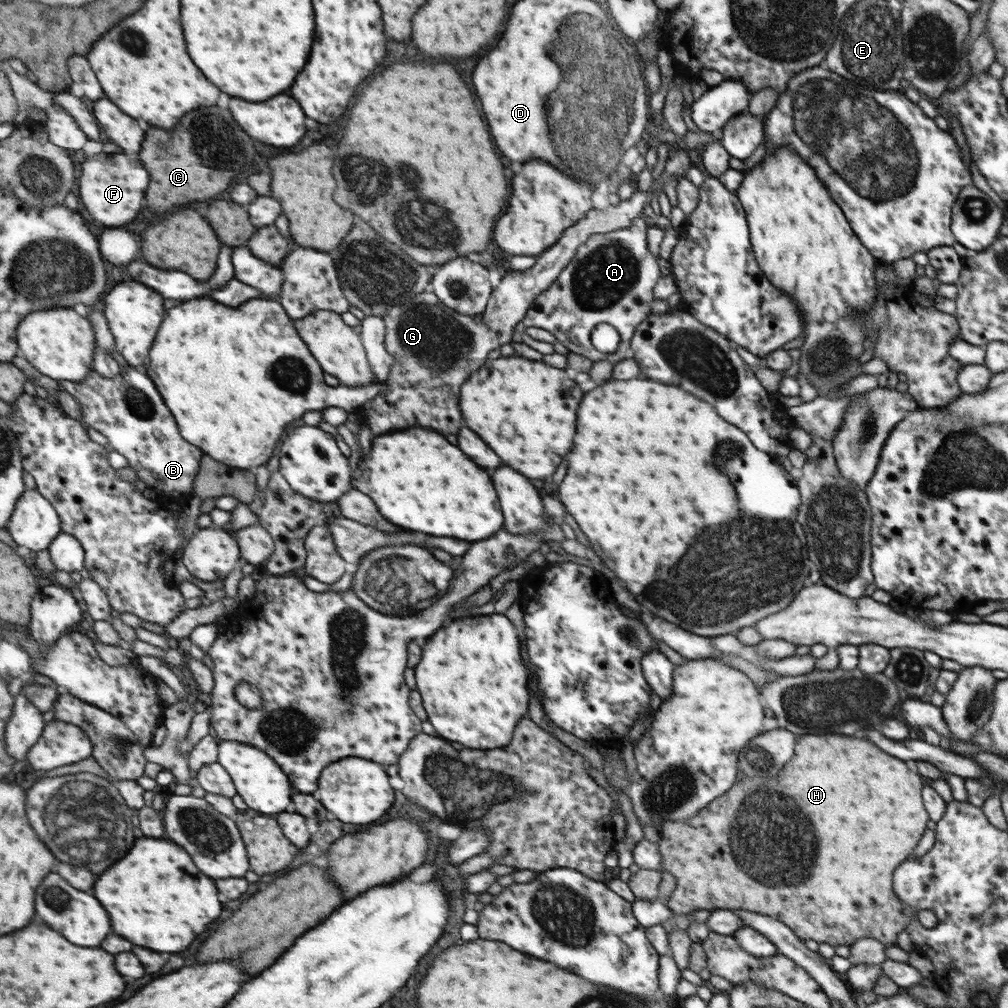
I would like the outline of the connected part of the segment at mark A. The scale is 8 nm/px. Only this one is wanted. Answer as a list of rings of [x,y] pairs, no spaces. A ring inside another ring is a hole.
[[[637,217],[633,218],[631,224],[627,227],[621,227],[611,232],[591,234],[585,243],[577,247],[572,259],[557,275],[555,281],[551,282],[543,292],[540,292],[526,308],[519,328],[534,326],[547,330],[568,352],[585,356],[591,362],[607,360],[614,365],[619,363],[621,359],[625,359],[627,357],[625,352],[631,352],[631,339],[636,327],[650,314],[649,303],[655,299],[651,290],[653,290],[653,286],[659,278],[659,264],[647,252],[645,228],[647,228],[645,222]],[[605,323],[615,328],[620,339],[617,350],[611,352],[611,354],[594,352],[589,340],[594,327]]]

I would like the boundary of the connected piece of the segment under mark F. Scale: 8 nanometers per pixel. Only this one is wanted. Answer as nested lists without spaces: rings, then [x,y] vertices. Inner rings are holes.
[[[97,154],[83,164],[79,194],[81,202],[87,206],[95,220],[103,222],[105,226],[123,226],[135,220],[137,212],[141,210],[149,182],[149,172],[139,160],[131,160],[125,154]]]

